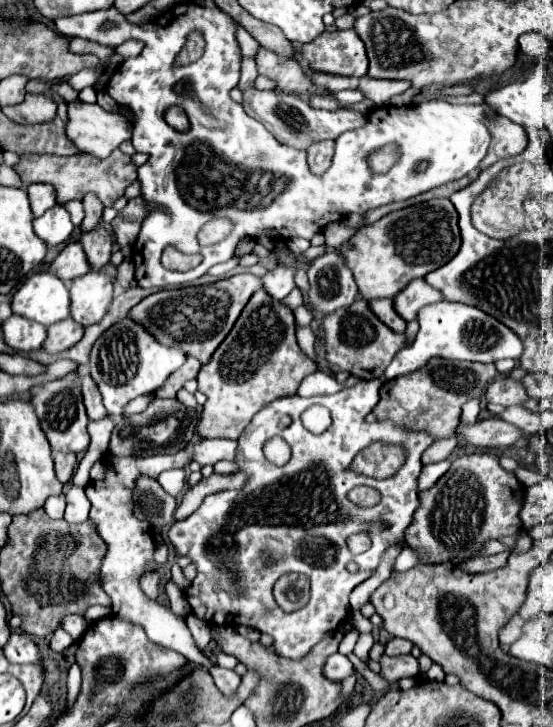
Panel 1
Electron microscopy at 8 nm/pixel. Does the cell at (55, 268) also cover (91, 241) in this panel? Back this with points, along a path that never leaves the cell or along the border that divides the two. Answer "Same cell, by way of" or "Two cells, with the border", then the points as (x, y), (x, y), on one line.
Two cells, with the border (79, 242), (82, 245), (82, 248), (84, 249), (84, 254), (86, 255), (86, 260), (88, 260), (88, 264), (90, 264), (91, 271)

